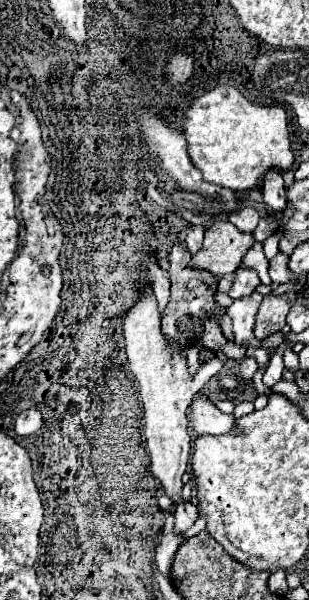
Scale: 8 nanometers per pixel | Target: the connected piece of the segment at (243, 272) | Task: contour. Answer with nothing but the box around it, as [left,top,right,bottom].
[228,269,260,297]

